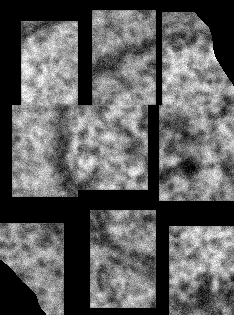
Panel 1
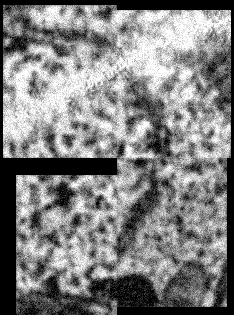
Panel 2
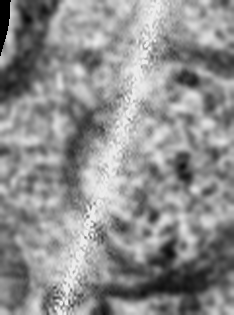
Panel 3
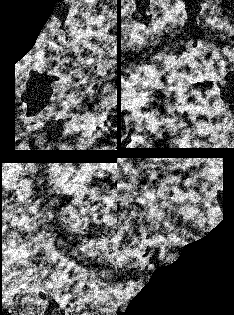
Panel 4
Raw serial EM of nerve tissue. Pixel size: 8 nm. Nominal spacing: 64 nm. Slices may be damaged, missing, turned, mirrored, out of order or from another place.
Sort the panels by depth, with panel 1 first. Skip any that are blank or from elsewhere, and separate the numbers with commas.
1, 2, 4, 3

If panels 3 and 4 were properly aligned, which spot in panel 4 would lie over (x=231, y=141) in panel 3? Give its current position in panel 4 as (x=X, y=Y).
(x=155, y=203)

